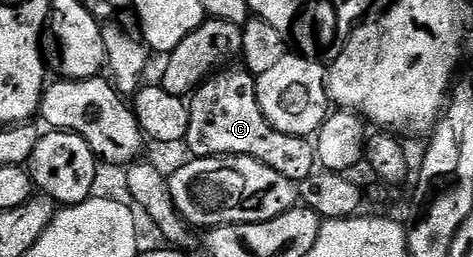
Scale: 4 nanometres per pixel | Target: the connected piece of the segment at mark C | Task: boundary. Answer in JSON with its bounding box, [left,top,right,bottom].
[183,69,318,185]

